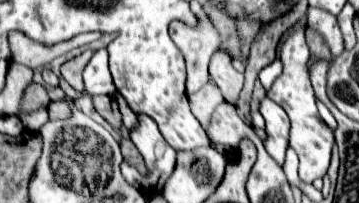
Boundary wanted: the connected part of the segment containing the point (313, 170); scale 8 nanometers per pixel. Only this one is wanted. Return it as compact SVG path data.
M294 25L292 29L288 29L280 41L278 47L278 59L284 65L282 75L274 81L274 85L268 91L268 97L272 101L276 101L290 117L289 146L294 147L294 151L300 157L300 179L306 183L312 183L318 177L324 177L330 165L330 153L334 147L334 133L332 129L320 119L318 109L316 109L316 101L314 101L314 91L310 85L310 77L308 77L308 59L310 59L310 51L304 39L304 27Z

